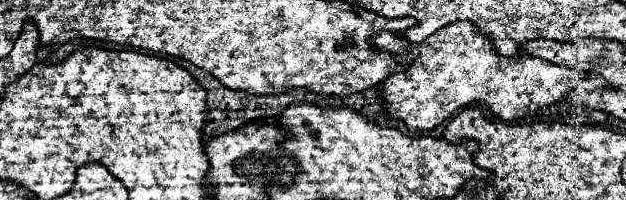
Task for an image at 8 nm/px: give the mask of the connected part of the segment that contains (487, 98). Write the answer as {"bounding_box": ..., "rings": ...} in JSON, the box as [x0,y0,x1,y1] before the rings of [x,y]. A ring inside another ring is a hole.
{"bounding_box":[371,22,579,130],"rings":[[[455,22],[449,26],[439,28],[435,34],[431,34],[427,40],[415,44],[409,42],[407,38],[401,38],[393,32],[379,32],[371,38],[377,50],[387,50],[397,56],[399,64],[409,64],[409,70],[397,76],[391,76],[381,84],[381,94],[387,104],[387,112],[393,118],[401,118],[411,130],[431,130],[439,126],[443,120],[451,118],[453,112],[459,108],[471,104],[471,102],[485,102],[501,120],[515,120],[515,118],[525,118],[527,114],[533,114],[541,108],[547,108],[555,102],[561,102],[569,98],[569,82],[567,78],[573,78],[579,74],[575,68],[567,66],[557,66],[553,62],[523,54],[523,56],[501,56],[493,48],[493,38],[483,34],[477,26],[471,22]]]}

